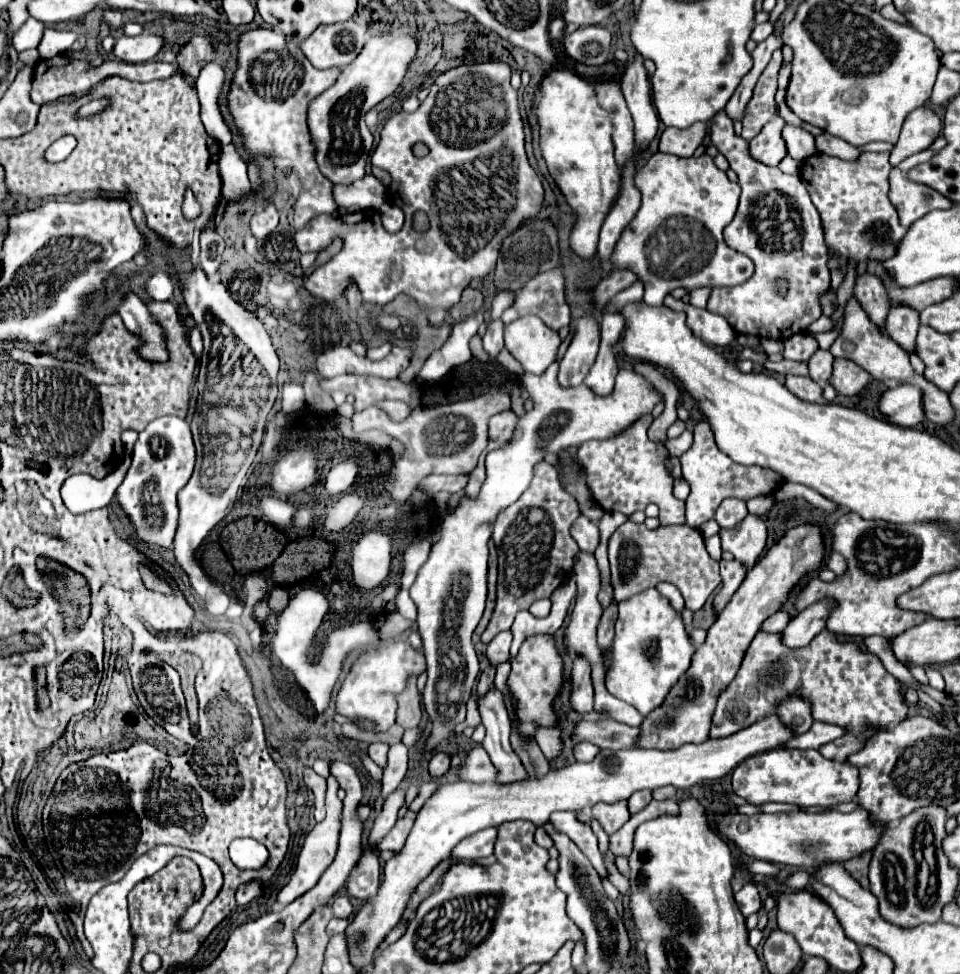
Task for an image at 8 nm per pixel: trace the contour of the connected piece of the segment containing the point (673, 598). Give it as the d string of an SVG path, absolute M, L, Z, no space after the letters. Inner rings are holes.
M660 582L658 586L656 586L656 590L660 592L660 594L664 594L672 604L674 604L674 608L680 612L682 610L682 606L684 606L684 600L682 600L682 594L670 584L670 582Z

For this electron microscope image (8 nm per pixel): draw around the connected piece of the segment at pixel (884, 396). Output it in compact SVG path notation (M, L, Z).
M896 386L888 388L878 398L878 410L888 422L898 426L916 426L922 420L922 394L914 386Z

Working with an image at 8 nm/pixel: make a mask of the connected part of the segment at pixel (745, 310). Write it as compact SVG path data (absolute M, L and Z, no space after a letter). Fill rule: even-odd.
M724 110L710 120L710 140L726 156L742 188L738 212L728 228L724 228L724 240L734 250L746 254L756 270L752 278L738 286L712 288L708 310L724 316L738 334L782 338L784 328L784 338L788 338L804 332L810 322L822 316L820 296L830 288L826 242L818 210L798 176L784 174L780 168L766 166L750 156L748 142L736 136L732 120ZM776 278L788 280L788 294L784 298L776 294Z

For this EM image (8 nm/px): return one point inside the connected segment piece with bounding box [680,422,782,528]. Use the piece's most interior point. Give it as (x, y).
(712, 476)

